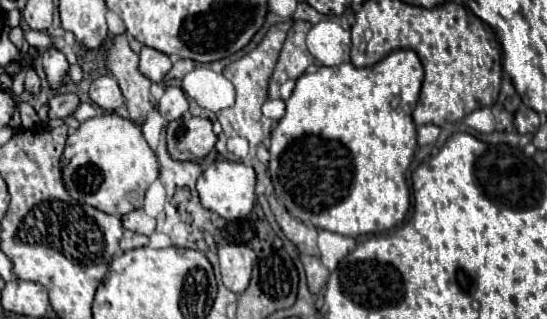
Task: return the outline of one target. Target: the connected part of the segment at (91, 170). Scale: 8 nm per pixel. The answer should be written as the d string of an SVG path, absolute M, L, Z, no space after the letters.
M104 113L86 119L74 133L68 135L62 157L62 179L72 199L92 205L110 215L124 215L132 209L142 207L146 189L158 179L158 159L150 145L144 141L142 131L136 123L132 123L130 119L122 119L116 113Z

